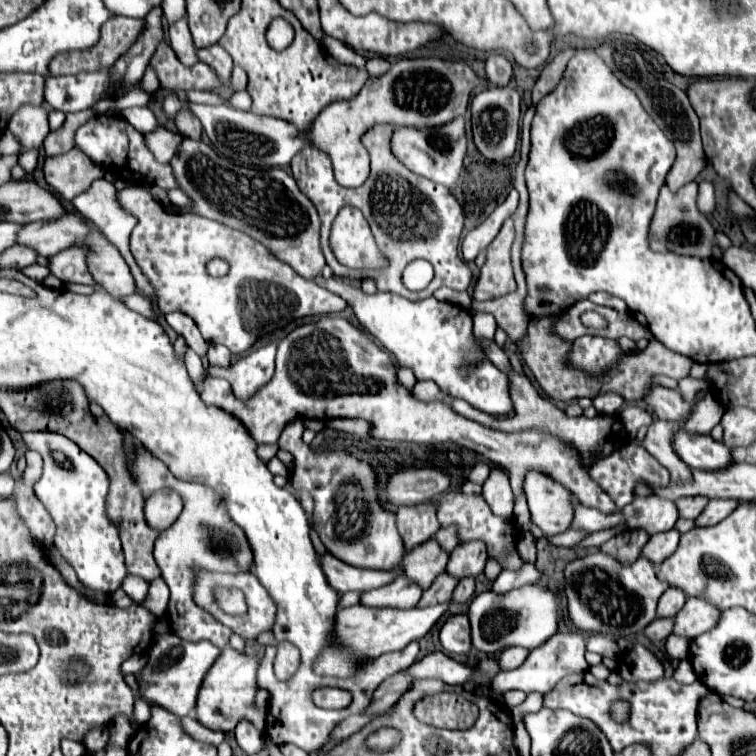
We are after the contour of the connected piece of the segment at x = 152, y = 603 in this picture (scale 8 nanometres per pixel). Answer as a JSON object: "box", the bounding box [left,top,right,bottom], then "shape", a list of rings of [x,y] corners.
{"box":[139,578,169,616],"shape":[[[157,578],[157,580],[151,582],[149,592],[147,592],[145,600],[143,600],[139,606],[143,606],[145,610],[149,610],[153,616],[159,616],[159,614],[163,614],[163,610],[167,608],[167,602],[169,602],[167,584],[165,584],[161,578]]]}

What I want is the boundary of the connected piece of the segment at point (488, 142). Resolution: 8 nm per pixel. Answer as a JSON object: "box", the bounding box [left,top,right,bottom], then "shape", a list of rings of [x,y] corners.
{"box":[471,88,519,162],"shape":[[[487,88],[471,100],[473,140],[483,158],[489,162],[507,162],[515,154],[519,136],[519,94],[515,88]]]}

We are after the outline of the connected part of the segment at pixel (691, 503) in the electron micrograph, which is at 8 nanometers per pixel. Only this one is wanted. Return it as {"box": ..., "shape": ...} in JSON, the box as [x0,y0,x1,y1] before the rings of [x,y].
{"box":[675,496,709,520],"shape":[[[681,496],[675,500],[675,506],[677,506],[677,512],[679,512],[679,518],[687,518],[687,520],[693,520],[697,518],[697,514],[703,510],[703,504],[707,504],[709,498],[705,496]]]}

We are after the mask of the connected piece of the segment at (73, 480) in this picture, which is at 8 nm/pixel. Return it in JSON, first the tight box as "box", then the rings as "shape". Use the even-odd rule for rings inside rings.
{"box":[21,430,127,594],"shape":[[[31,430],[21,432],[21,438],[29,450],[37,450],[43,458],[43,476],[35,484],[35,496],[43,502],[47,512],[57,524],[55,546],[63,558],[75,568],[83,586],[95,592],[113,594],[121,588],[127,568],[121,550],[119,530],[105,514],[105,496],[109,490],[105,470],[83,452],[73,440],[59,432]]]}

